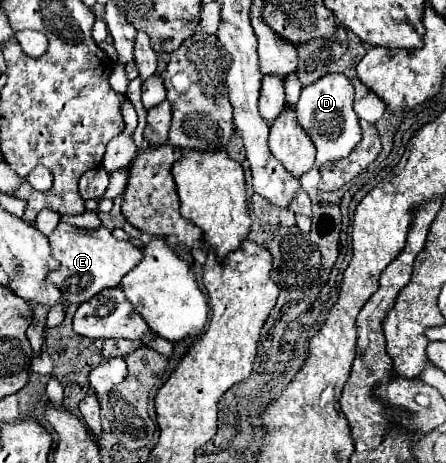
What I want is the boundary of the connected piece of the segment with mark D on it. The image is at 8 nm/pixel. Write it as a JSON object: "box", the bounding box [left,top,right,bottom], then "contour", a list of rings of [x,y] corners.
{"box":[295,74,361,166],"contour":[[[325,74],[317,82],[303,86],[295,110],[299,124],[311,136],[317,148],[317,166],[345,158],[361,140],[359,118],[353,110],[353,86],[343,74]]]}

